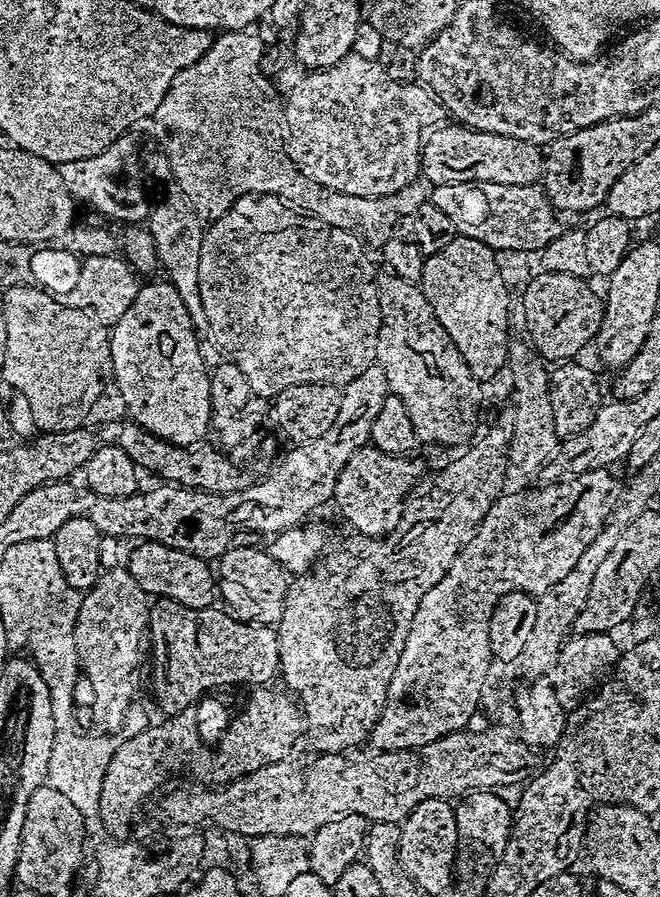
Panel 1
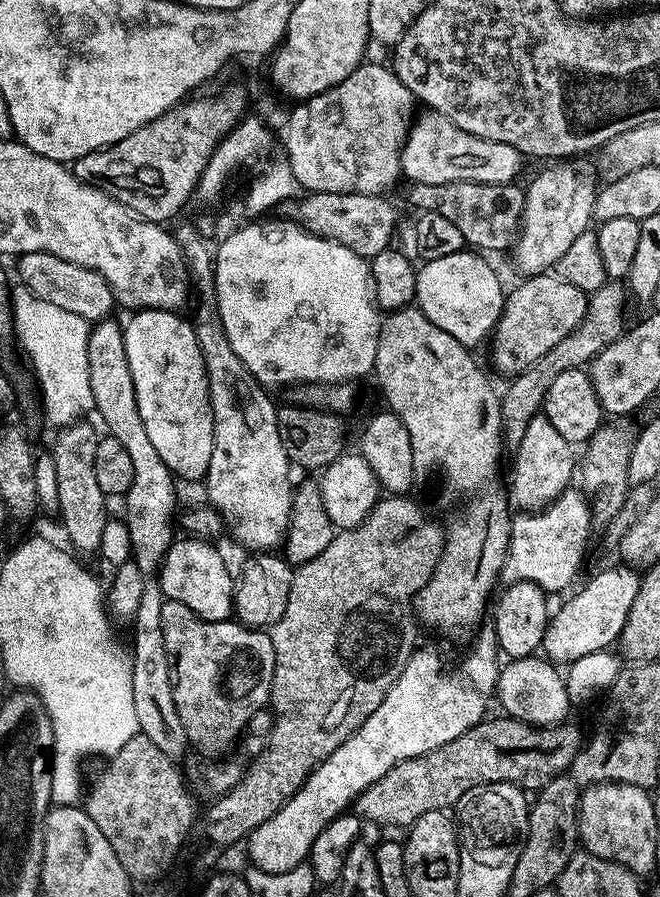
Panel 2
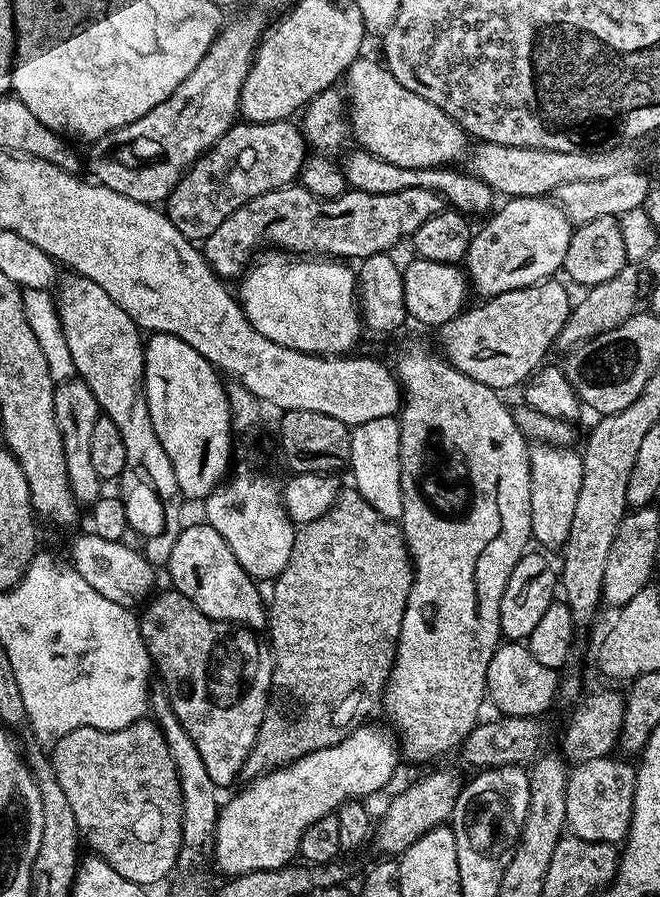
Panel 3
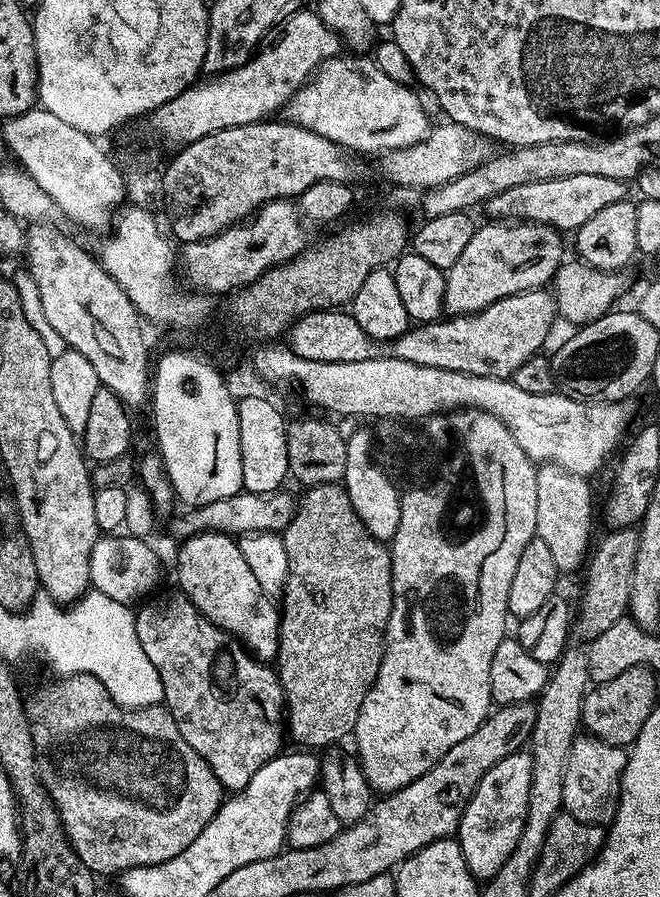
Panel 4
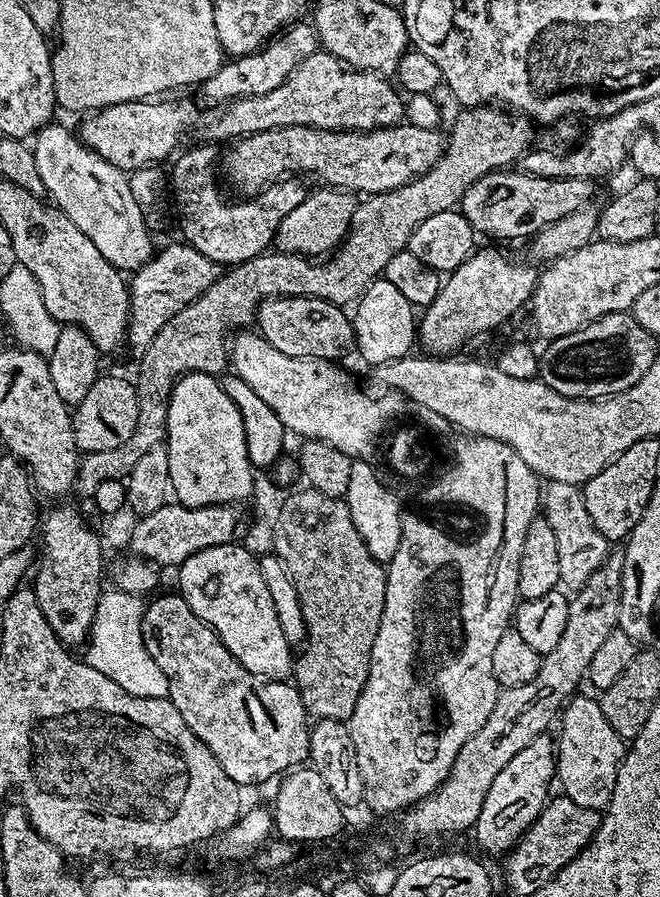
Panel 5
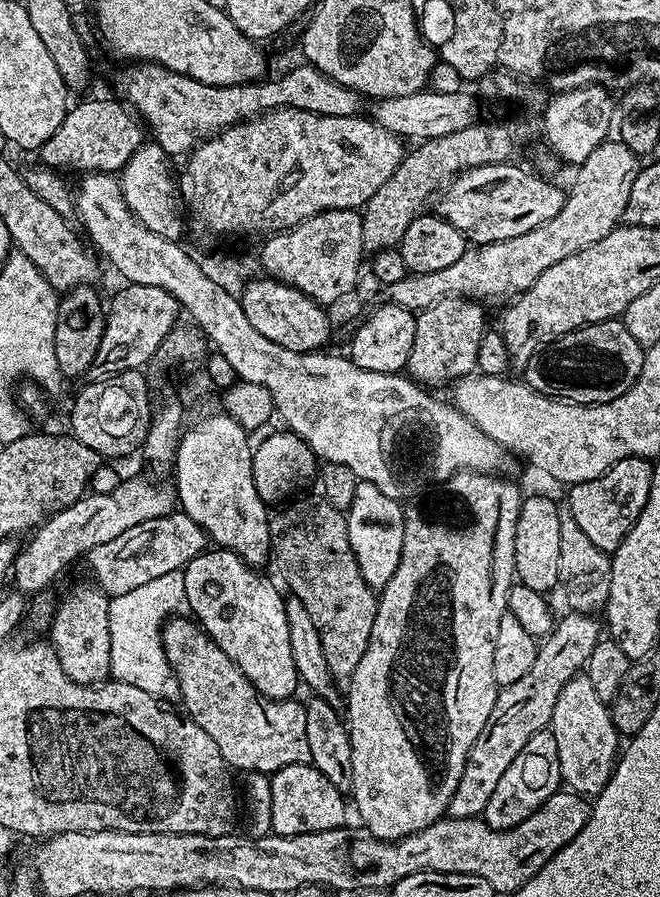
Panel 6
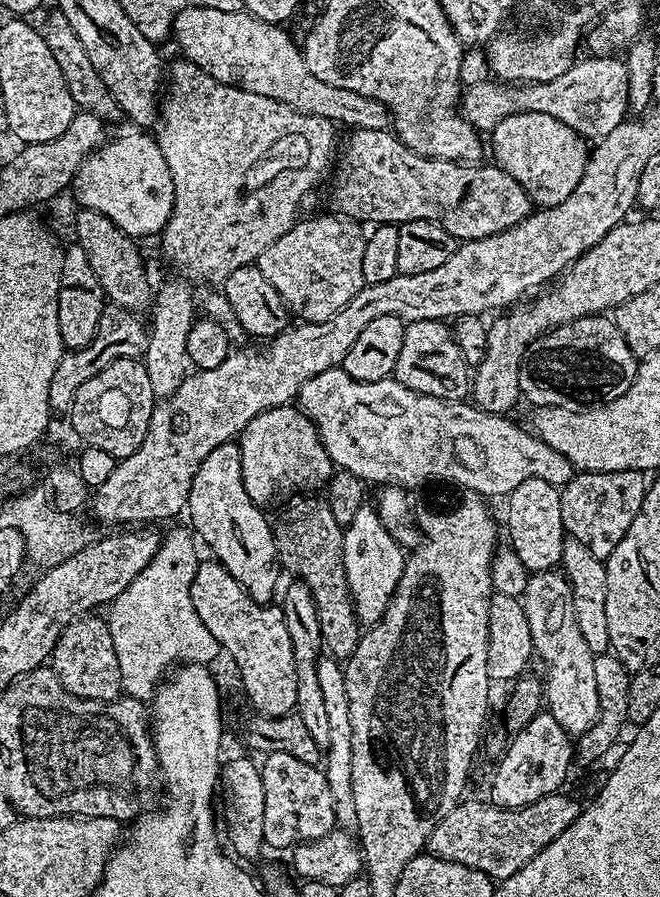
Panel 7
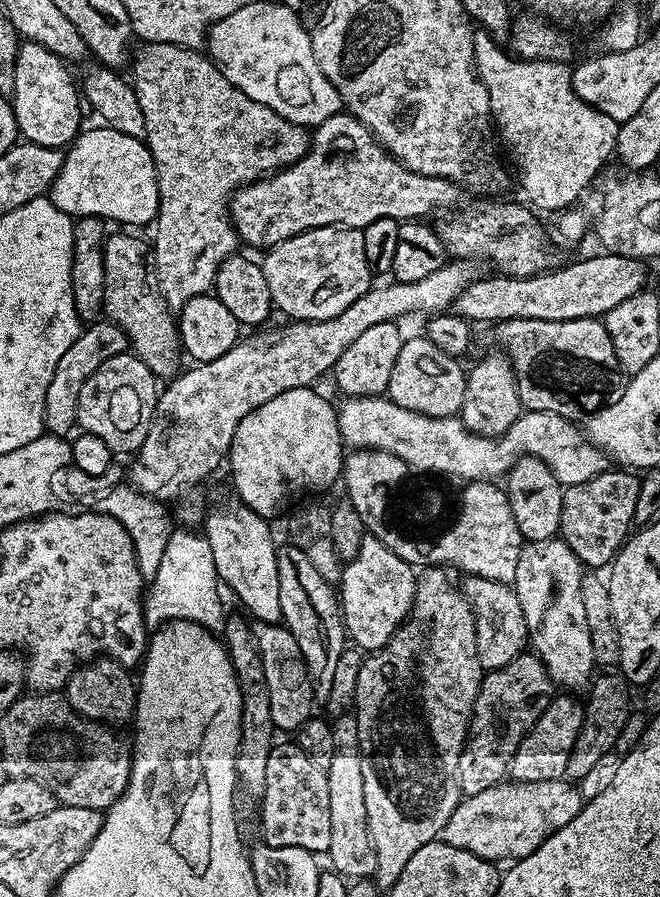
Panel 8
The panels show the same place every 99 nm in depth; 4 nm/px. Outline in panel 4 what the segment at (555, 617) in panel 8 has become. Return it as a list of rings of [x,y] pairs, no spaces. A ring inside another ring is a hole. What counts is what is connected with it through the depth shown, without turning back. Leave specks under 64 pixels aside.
[[[591,734],[577,736],[575,742],[570,746],[570,762],[566,762],[566,782],[562,782],[563,811],[587,824],[611,825],[612,821],[616,819],[616,811],[620,805],[622,774],[626,770],[627,761],[628,752],[623,747],[602,742]]]

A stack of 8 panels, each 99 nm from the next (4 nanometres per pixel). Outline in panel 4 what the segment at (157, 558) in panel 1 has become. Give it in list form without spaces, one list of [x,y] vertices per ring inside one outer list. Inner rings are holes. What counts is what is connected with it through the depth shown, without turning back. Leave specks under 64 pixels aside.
[[[200,532],[185,539],[176,556],[179,591],[192,600],[200,613],[214,626],[235,636],[257,660],[275,661],[280,645],[280,614],[273,597],[258,586],[258,578],[242,558],[239,543],[224,532]]]

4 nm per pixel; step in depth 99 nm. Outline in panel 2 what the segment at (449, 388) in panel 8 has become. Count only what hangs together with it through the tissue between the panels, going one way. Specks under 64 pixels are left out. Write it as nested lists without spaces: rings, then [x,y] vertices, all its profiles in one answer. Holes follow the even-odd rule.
[[[556,162],[553,168],[544,168],[532,181],[529,182],[528,188],[523,189],[524,209],[520,215],[520,231],[518,239],[514,244],[514,253],[516,252],[516,260],[520,263],[520,268],[524,274],[544,274],[549,271],[558,262],[558,258],[562,258],[562,254],[566,254],[566,250],[570,250],[574,238],[578,238],[578,234],[589,231],[590,225],[593,223],[594,213],[596,211],[596,193],[598,191],[597,177],[591,176],[582,169],[572,169],[568,162]]]

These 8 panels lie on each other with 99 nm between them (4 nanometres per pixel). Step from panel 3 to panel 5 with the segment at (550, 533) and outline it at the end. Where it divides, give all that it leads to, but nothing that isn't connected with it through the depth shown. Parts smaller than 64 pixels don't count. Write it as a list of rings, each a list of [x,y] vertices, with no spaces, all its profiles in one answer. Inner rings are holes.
[[[557,480],[547,481],[542,488],[542,519],[550,522],[550,530],[554,530],[560,584],[565,589],[569,588],[568,590],[580,588],[610,555],[610,541],[598,534],[590,513],[586,511],[581,485]]]

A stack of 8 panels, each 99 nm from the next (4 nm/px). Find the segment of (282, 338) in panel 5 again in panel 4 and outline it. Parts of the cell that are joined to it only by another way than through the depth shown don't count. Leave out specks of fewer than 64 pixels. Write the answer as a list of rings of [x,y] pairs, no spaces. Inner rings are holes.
[[[532,288],[529,292],[519,292],[502,298],[480,312],[469,316],[453,316],[432,320],[429,324],[409,327],[393,340],[375,340],[358,326],[358,322],[344,310],[317,310],[306,312],[291,325],[286,340],[292,352],[310,362],[366,362],[373,358],[398,358],[402,362],[414,362],[420,366],[434,366],[438,370],[454,370],[462,374],[478,374],[486,378],[509,379],[530,357],[537,355],[552,332],[552,323],[558,320],[556,297],[544,288]]]

